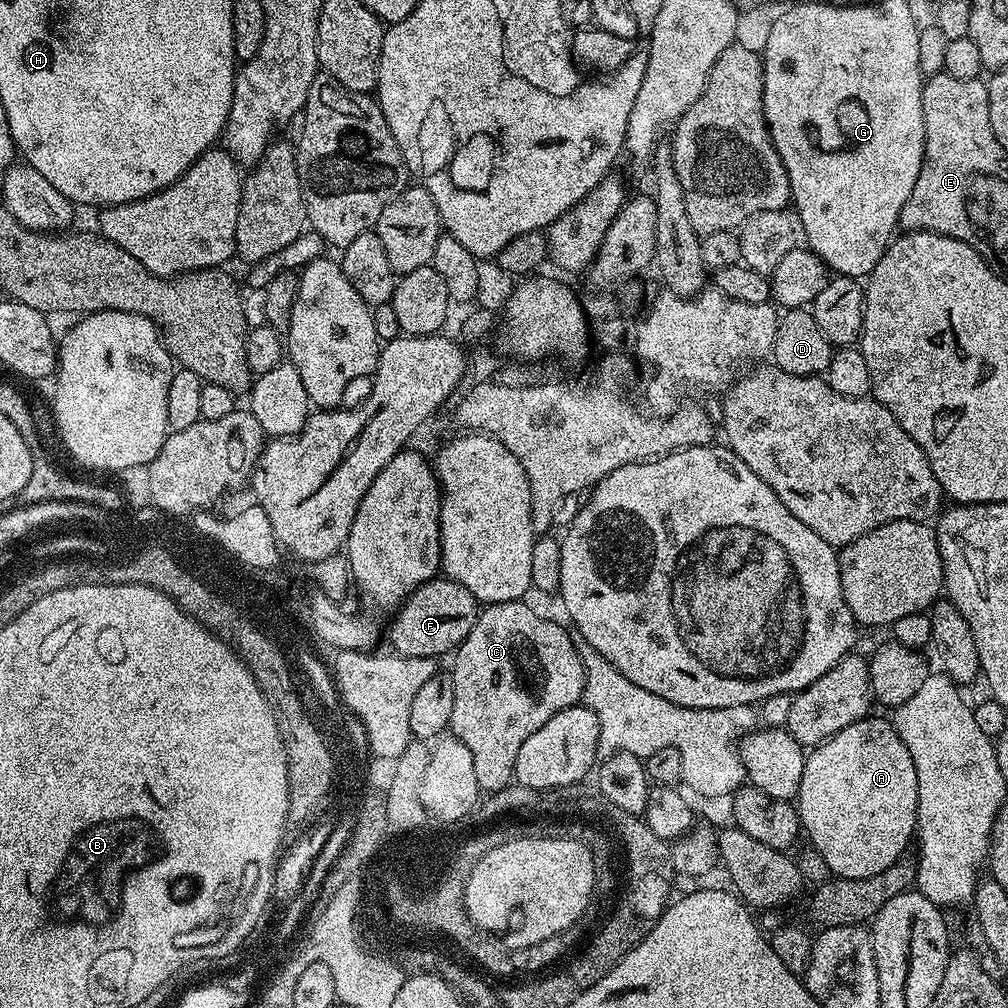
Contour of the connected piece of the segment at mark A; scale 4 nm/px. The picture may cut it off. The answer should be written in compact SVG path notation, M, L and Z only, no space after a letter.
M875 714L854 722L842 730L838 730L838 734L834 734L830 739L823 740L821 744L815 745L805 755L802 782L800 783L798 794L794 798L794 807L800 814L800 826L806 840L808 836L807 843L811 847L816 848L818 854L826 860L831 875L842 880L870 878L870 874L882 874L882 870L894 866L894 862L909 851L908 843L913 843L916 830L917 806L918 774L914 770L914 758L910 758L910 750L906 750L906 742L902 742L902 738L898 738L896 727L892 725L891 719L884 718L884 720L879 720Z

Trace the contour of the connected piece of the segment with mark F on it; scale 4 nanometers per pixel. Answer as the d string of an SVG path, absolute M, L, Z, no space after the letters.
M447 578L427 580L405 598L404 603L391 617L392 625L389 628L387 625L386 640L392 643L391 651L397 656L447 657L455 653L466 634L470 634L474 622L480 617L480 609L481 605L474 598L474 594L466 590L466 586Z

